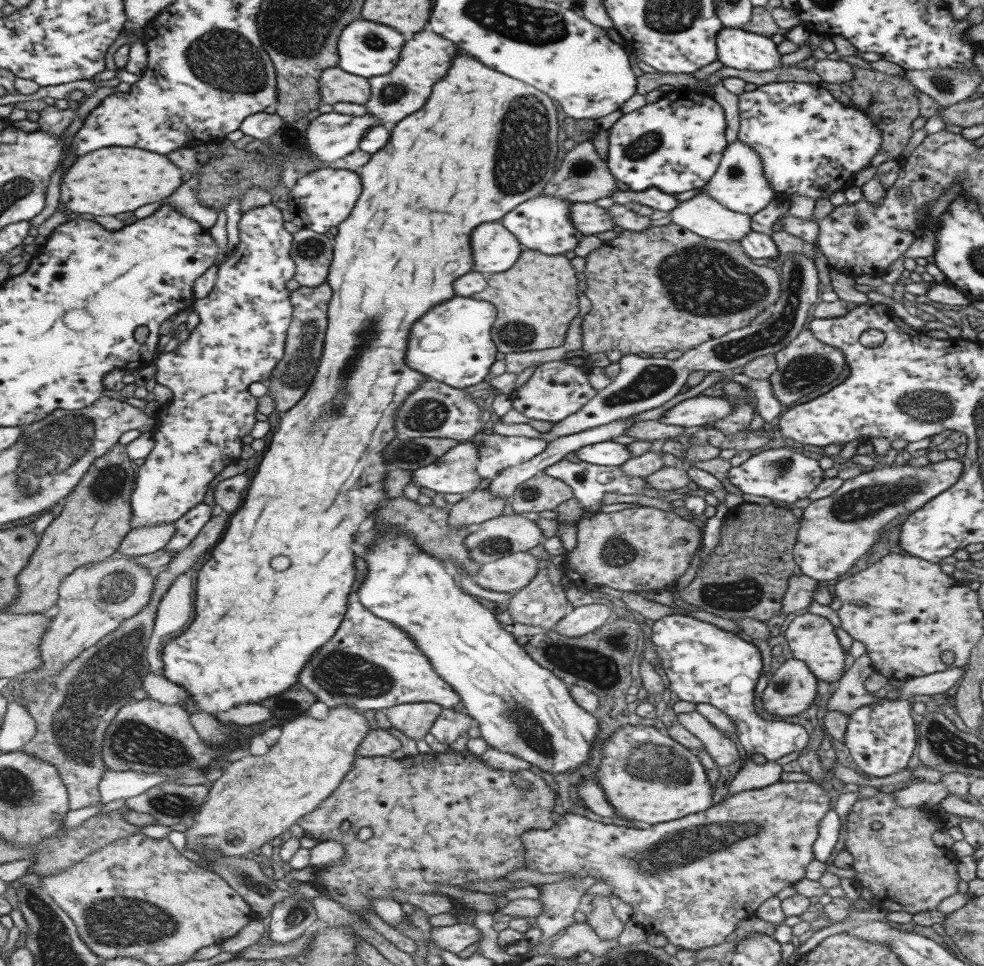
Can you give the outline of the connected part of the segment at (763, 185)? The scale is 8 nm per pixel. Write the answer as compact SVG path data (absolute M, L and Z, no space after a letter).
M738 140L727 144L723 149L718 168L705 186L693 188L693 190L687 190L687 192L679 192L674 197L678 201L686 201L701 189L727 210L748 214L750 217L774 200L776 192L774 188L769 186L767 179L763 175L761 159L748 146Z

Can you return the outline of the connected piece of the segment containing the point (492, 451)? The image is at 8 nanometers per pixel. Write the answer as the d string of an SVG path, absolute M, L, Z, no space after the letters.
M495 433L483 435L480 441L471 442L477 460L478 477L483 478L478 488L485 488L502 470L527 462L546 446L541 438L501 436Z

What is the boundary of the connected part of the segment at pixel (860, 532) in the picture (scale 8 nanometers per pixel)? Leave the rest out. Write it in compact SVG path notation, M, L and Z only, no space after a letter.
M945 459L939 462L930 462L925 466L887 466L866 470L864 473L842 481L837 488L826 498L811 501L807 508L803 508L803 514L799 521L796 534L796 542L792 547L793 561L799 567L799 571L805 576L820 582L838 579L854 566L860 556L866 555L877 540L883 537L883 526L889 524L895 516L909 516L923 507L923 504L938 496L941 492L947 491L959 478L962 471L962 462L956 459Z

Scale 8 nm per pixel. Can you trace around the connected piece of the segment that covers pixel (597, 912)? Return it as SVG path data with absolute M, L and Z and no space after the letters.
M595 895L591 901L592 911L584 916L584 921L591 925L601 940L615 940L623 928L623 922L613 915L615 902L611 895Z

